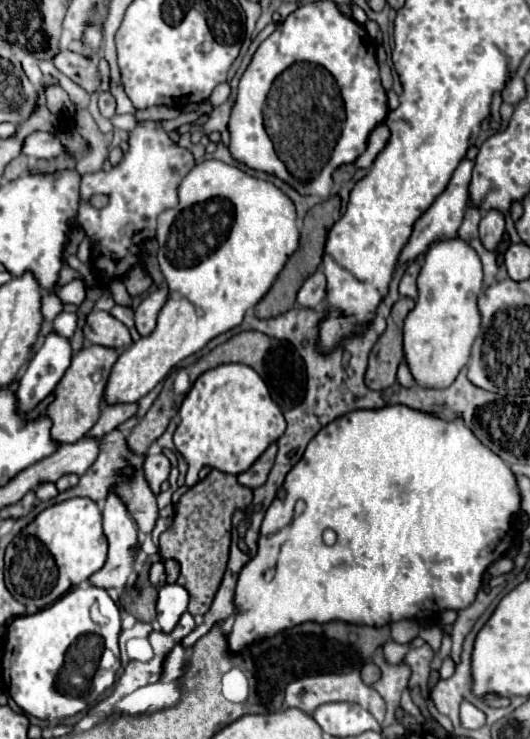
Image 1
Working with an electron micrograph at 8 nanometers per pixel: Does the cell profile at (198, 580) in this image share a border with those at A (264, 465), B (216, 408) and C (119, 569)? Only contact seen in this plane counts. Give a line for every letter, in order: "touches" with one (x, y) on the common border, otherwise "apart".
A: touches (243, 485)
B: touches (224, 472)
C: apart

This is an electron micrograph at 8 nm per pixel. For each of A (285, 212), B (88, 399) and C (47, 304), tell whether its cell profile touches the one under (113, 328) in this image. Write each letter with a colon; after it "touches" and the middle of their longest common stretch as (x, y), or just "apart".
A: touches (126, 347)
B: touches (103, 346)
C: apart

